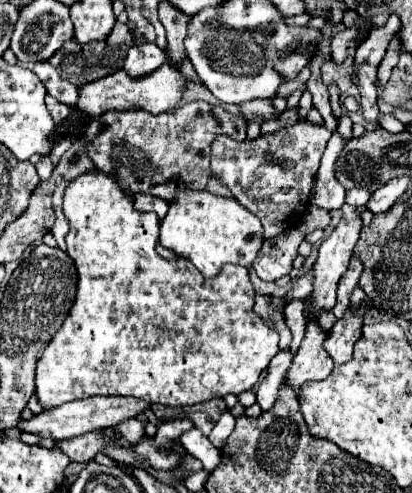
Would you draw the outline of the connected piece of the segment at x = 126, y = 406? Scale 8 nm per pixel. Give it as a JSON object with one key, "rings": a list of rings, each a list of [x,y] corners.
{"rings":[[[87,397],[79,401],[69,401],[61,407],[55,407],[53,411],[43,411],[37,417],[31,417],[29,421],[19,421],[17,429],[25,433],[33,433],[39,439],[51,437],[51,439],[69,439],[75,435],[83,435],[87,431],[97,431],[97,429],[107,429],[115,427],[127,419],[135,419],[143,415],[147,409],[151,409],[151,403],[135,399],[135,397]]]}

